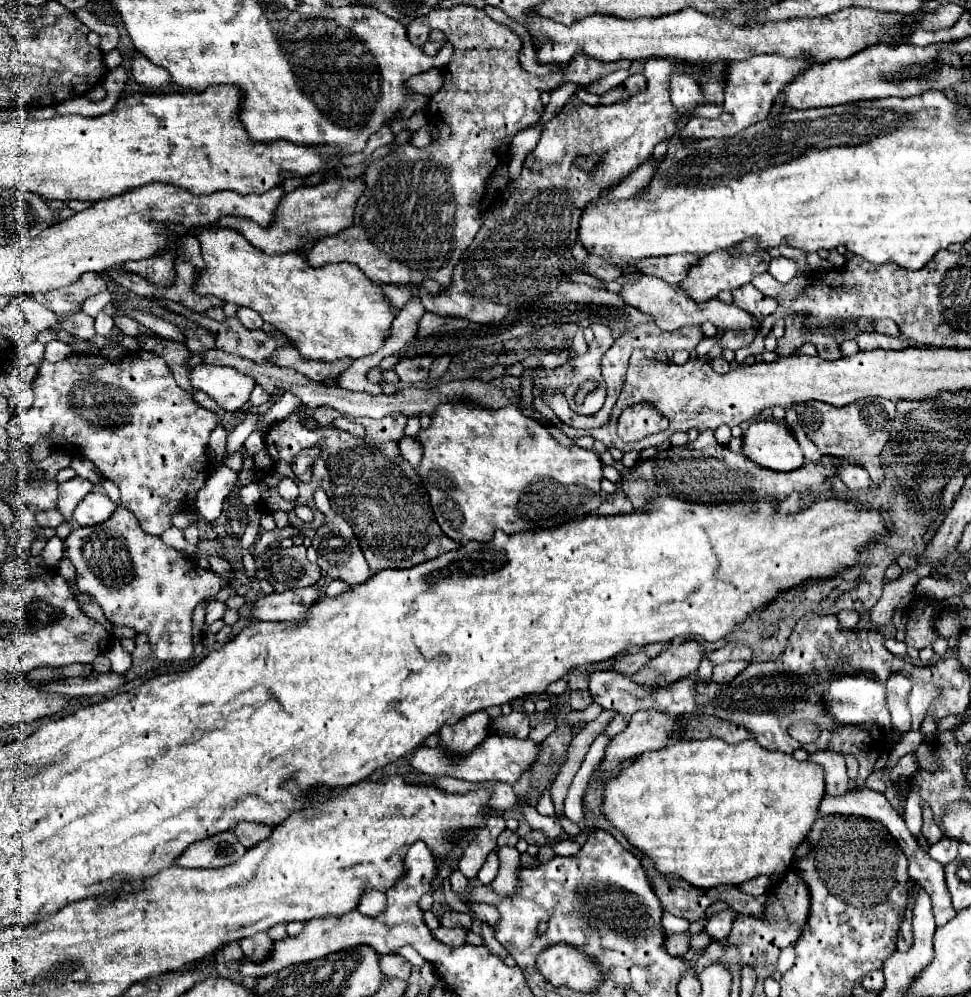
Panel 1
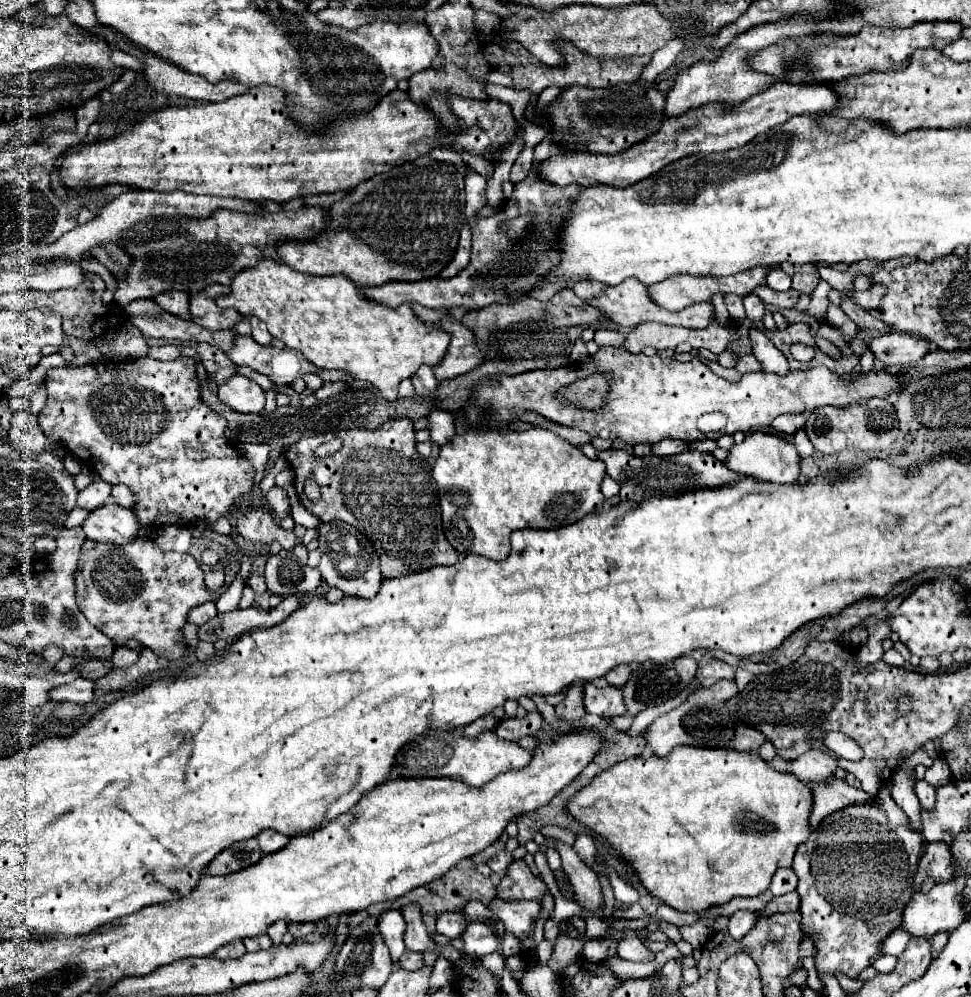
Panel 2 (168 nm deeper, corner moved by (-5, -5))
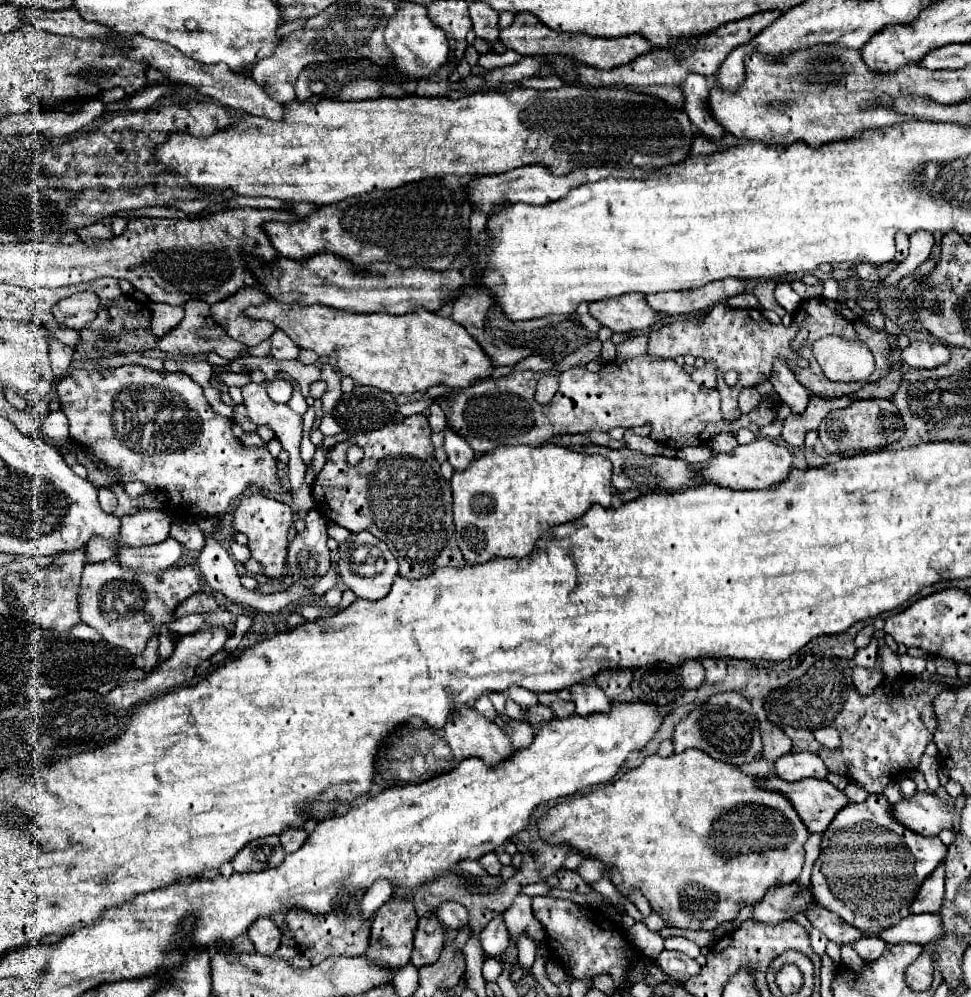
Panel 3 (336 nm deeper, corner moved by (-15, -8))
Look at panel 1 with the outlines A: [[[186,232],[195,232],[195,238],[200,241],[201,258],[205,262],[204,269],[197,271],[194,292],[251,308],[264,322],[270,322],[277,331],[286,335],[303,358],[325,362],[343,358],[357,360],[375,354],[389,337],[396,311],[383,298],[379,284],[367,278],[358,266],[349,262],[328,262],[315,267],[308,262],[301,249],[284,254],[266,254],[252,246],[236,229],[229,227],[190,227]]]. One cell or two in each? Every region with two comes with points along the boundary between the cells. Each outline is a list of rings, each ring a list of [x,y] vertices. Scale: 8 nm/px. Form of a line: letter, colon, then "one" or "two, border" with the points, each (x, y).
A: one

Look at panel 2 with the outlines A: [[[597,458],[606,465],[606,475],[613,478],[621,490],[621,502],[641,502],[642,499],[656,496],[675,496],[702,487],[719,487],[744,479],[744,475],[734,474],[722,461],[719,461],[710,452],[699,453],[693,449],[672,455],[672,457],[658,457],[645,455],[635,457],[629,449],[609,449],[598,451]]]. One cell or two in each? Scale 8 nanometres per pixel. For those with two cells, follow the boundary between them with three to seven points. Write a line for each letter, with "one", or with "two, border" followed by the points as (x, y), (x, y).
A: one

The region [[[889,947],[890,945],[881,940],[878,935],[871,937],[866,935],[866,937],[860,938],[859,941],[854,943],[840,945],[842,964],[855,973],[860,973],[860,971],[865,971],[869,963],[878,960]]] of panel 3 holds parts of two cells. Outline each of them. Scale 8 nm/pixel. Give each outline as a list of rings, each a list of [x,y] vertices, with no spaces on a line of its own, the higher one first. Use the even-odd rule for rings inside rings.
[[[878,935],[869,936],[860,938],[859,941],[855,941],[854,943],[850,943],[853,947],[853,950],[864,958],[864,960],[868,960],[870,963],[878,960],[880,956],[882,956],[883,952],[887,948],[890,947],[884,940],[878,937]]]
[[[844,943],[840,945],[840,956],[842,958],[842,964],[850,968],[850,970],[855,971],[855,973],[860,973],[860,971],[865,971],[866,966],[869,966],[869,961],[861,958],[850,943]]]

